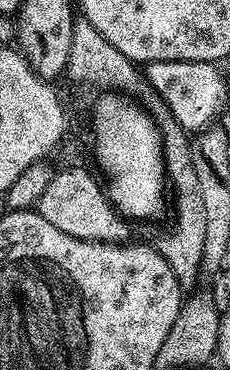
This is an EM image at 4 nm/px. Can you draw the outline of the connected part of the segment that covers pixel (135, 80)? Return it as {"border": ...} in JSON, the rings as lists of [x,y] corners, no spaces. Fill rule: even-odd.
{"border":[[[83,18],[74,19],[73,22],[68,76],[70,82],[81,92],[101,92],[104,88],[110,88],[110,93],[132,98],[156,125],[160,133],[162,158],[165,161],[167,188],[171,193],[171,208],[173,204],[173,225],[155,233],[151,246],[165,259],[167,266],[171,266],[182,291],[194,291],[198,287],[197,278],[201,276],[203,237],[207,225],[195,166],[191,163],[190,133],[183,126],[179,126],[179,122],[175,122],[171,110],[167,110],[167,104],[149,85],[142,69],[134,61],[119,54],[119,50],[115,50],[115,46],[111,46],[111,42],[107,42],[107,38],[103,38],[103,34],[99,34],[99,30],[95,30],[95,26],[91,26],[91,22]]]}

